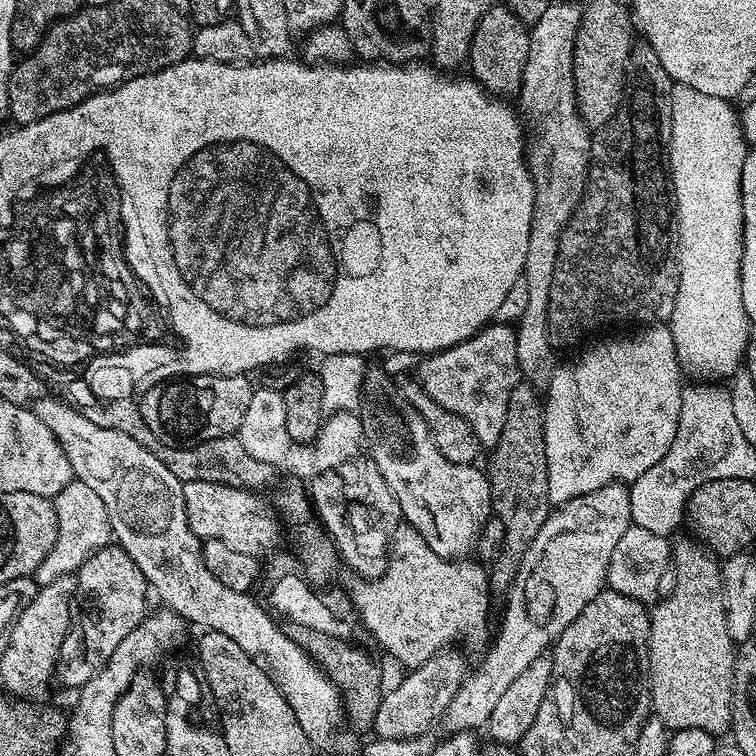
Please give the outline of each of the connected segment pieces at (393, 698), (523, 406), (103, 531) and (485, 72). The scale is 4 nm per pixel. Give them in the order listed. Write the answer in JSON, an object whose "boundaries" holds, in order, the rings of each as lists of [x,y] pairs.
{"boundaries":[[[[456,650],[436,652],[422,666],[411,669],[401,684],[381,695],[374,732],[382,740],[410,740],[414,736],[423,736],[435,720],[439,721],[450,706],[454,694],[462,686],[465,676],[470,671],[470,664],[464,661],[464,656]]],[[[521,382],[510,390],[510,406],[506,410],[506,426],[496,444],[491,445],[492,457],[488,460],[486,475],[492,491],[492,511],[502,533],[502,547],[495,560],[490,564],[490,588],[493,593],[507,593],[512,587],[512,579],[520,565],[520,555],[534,542],[534,534],[542,530],[550,505],[548,503],[548,471],[546,470],[546,446],[544,445],[544,409],[542,396],[527,382]]],[[[73,478],[55,496],[54,503],[58,514],[58,538],[54,542],[50,554],[46,554],[46,558],[42,558],[42,566],[38,566],[38,570],[34,573],[34,579],[40,586],[54,582],[63,576],[79,573],[80,567],[86,562],[86,558],[93,556],[99,548],[109,547],[110,541],[113,539],[110,518],[106,514],[106,502],[102,502],[102,498],[98,498],[98,494],[94,494],[94,490],[90,490],[90,486],[86,486],[82,481]]],[[[494,4],[479,20],[471,42],[468,68],[472,70],[471,77],[489,95],[515,95],[519,91],[526,59],[529,58],[529,31],[529,27],[504,4]]]]}

